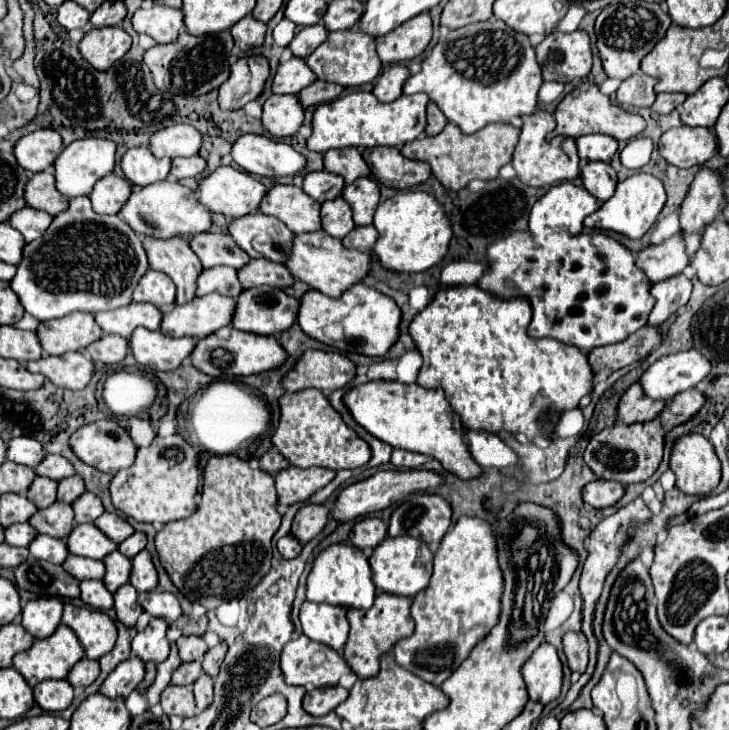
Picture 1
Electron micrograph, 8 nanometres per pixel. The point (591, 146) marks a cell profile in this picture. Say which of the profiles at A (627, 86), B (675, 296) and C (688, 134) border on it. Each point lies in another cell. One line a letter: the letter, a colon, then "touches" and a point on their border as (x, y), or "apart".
A: apart
B: apart
C: apart

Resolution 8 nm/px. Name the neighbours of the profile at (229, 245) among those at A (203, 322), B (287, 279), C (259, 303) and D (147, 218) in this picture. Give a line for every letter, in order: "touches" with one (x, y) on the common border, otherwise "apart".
A: apart
B: touches (245, 264)
C: apart
D: touches (199, 234)

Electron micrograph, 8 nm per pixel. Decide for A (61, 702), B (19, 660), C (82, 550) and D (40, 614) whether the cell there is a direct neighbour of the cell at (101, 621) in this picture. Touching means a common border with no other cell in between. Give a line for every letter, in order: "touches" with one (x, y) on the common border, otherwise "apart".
A: apart
B: touches (76, 636)
C: apart
D: touches (62, 611)

